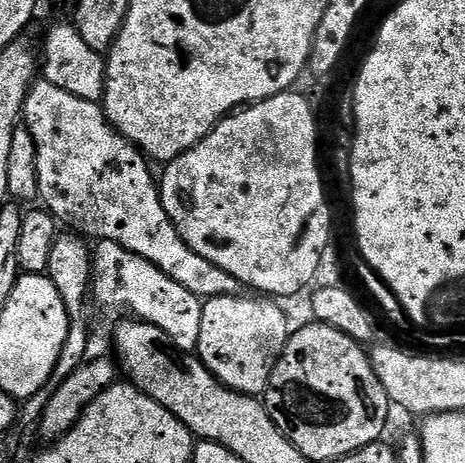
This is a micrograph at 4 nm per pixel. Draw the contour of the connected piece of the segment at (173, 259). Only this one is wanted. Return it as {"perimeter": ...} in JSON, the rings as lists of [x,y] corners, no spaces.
{"perimeter":[[[38,79],[31,85],[30,94],[26,97],[24,106],[24,127],[29,131],[32,135],[32,139],[36,143],[38,197],[40,198],[41,204],[45,206],[45,208],[54,216],[54,218],[61,222],[63,226],[71,225],[69,228],[73,230],[75,234],[79,234],[86,239],[94,237],[93,239],[97,239],[98,241],[120,243],[120,247],[124,247],[128,251],[132,251],[136,255],[148,259],[156,267],[160,267],[160,271],[164,271],[164,275],[168,275],[173,281],[180,283],[185,289],[192,291],[192,295],[196,295],[200,299],[209,299],[212,297],[237,297],[243,292],[244,287],[232,275],[228,275],[228,271],[224,271],[220,267],[208,263],[208,259],[204,259],[190,250],[186,240],[184,240],[176,231],[176,227],[172,223],[168,211],[164,211],[164,203],[162,202],[159,182],[156,180],[155,174],[154,177],[150,174],[150,168],[152,168],[151,162],[141,149],[137,149],[123,133],[119,133],[118,130],[110,124],[110,120],[106,118],[106,110],[99,102],[80,99],[76,95],[68,95],[68,91],[64,91],[61,87],[56,87],[52,83],[45,81],[45,79]]]}

